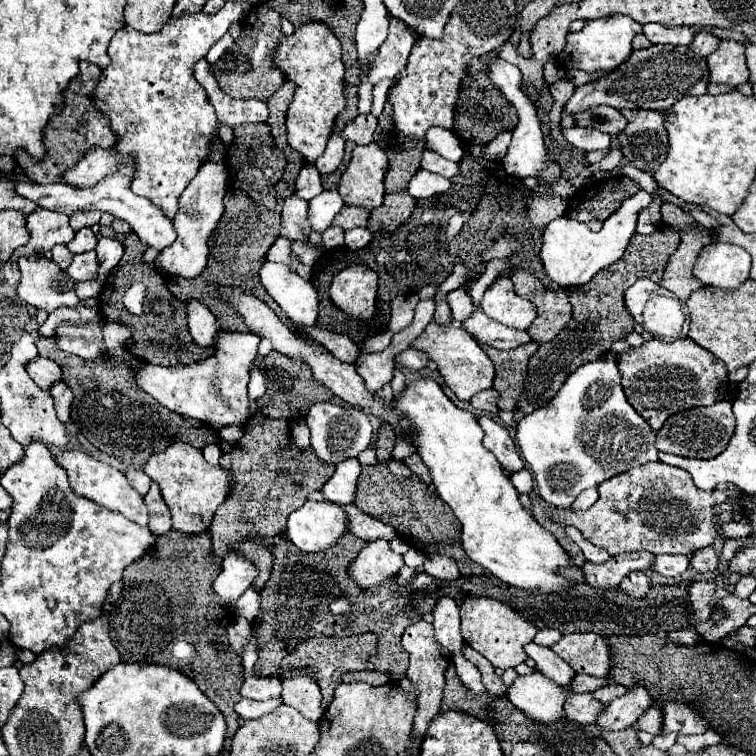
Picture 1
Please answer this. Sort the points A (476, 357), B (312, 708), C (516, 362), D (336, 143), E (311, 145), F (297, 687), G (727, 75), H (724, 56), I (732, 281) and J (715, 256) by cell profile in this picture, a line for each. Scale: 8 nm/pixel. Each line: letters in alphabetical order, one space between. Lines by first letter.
A
B F
C
D
E
G H
I J

